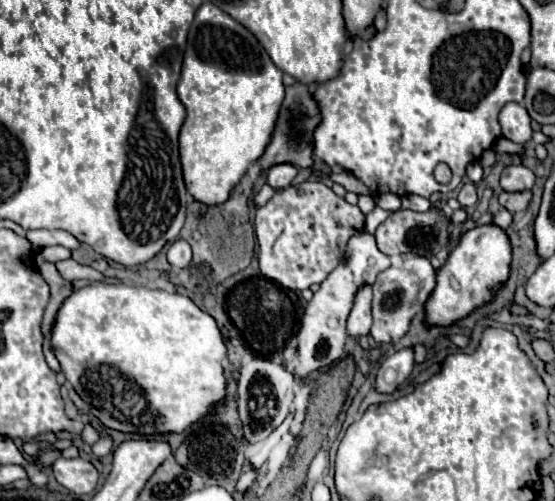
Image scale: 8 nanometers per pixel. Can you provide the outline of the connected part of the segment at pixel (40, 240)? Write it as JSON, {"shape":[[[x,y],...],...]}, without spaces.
{"shape":[[[29,230],[27,232],[27,240],[33,246],[59,244],[59,246],[65,246],[69,250],[81,248],[81,242],[77,242],[77,238],[73,238],[73,234],[69,234],[65,230]]]}

